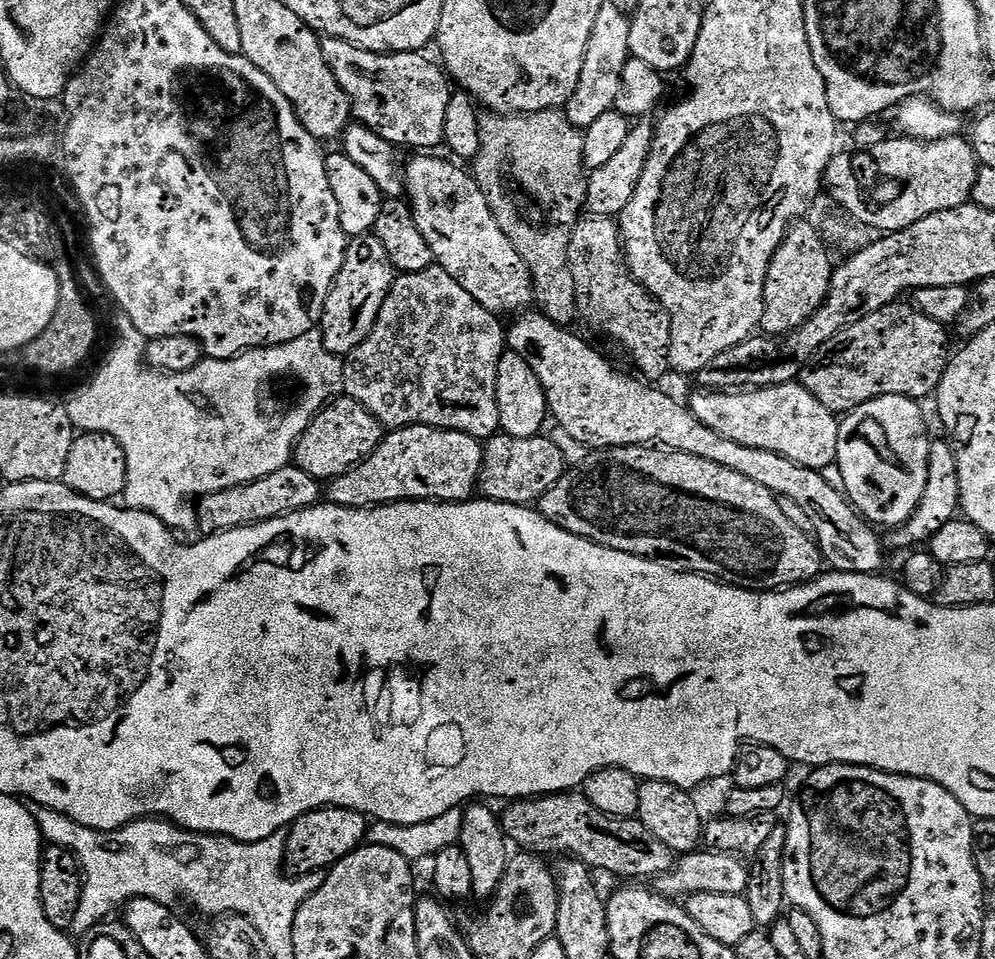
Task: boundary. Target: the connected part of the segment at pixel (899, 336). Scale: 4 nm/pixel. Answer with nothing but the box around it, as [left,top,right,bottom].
[799,303,948,414]

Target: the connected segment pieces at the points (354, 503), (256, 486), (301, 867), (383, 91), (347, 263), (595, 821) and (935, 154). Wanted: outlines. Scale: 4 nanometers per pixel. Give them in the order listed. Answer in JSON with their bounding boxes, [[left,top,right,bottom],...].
[[326,424,484,508],[196,466,321,536],[284,808,370,877],[323,38,454,150],[318,234,397,358],[502,791,677,882],[870,134,978,229]]

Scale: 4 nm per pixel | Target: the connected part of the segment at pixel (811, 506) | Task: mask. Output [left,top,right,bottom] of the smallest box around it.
[506,310,885,574]

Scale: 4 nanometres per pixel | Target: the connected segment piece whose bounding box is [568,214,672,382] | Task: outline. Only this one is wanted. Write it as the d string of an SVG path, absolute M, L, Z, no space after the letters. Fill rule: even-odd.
M585 215L572 228L570 238L570 274L576 283L576 307L594 327L605 332L636 363L641 377L660 382L670 372L672 319L632 276L624 254L619 223L611 216Z

